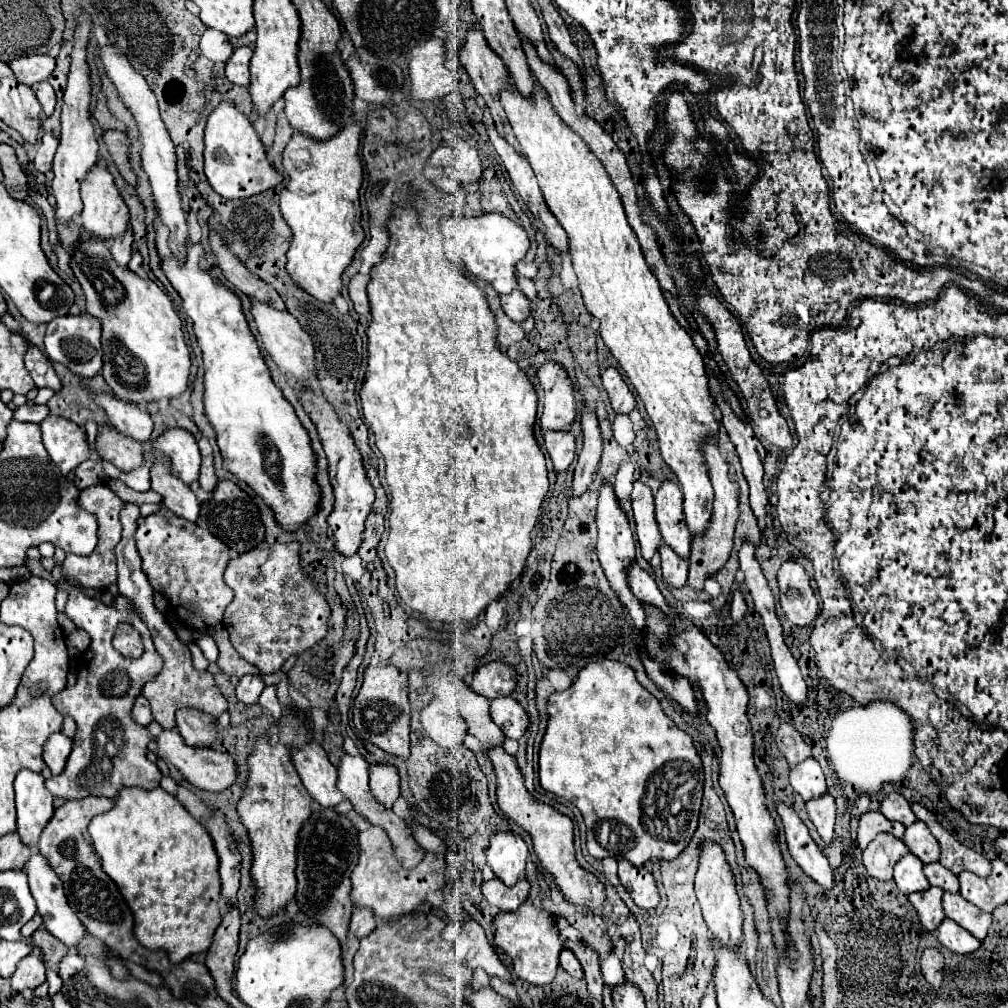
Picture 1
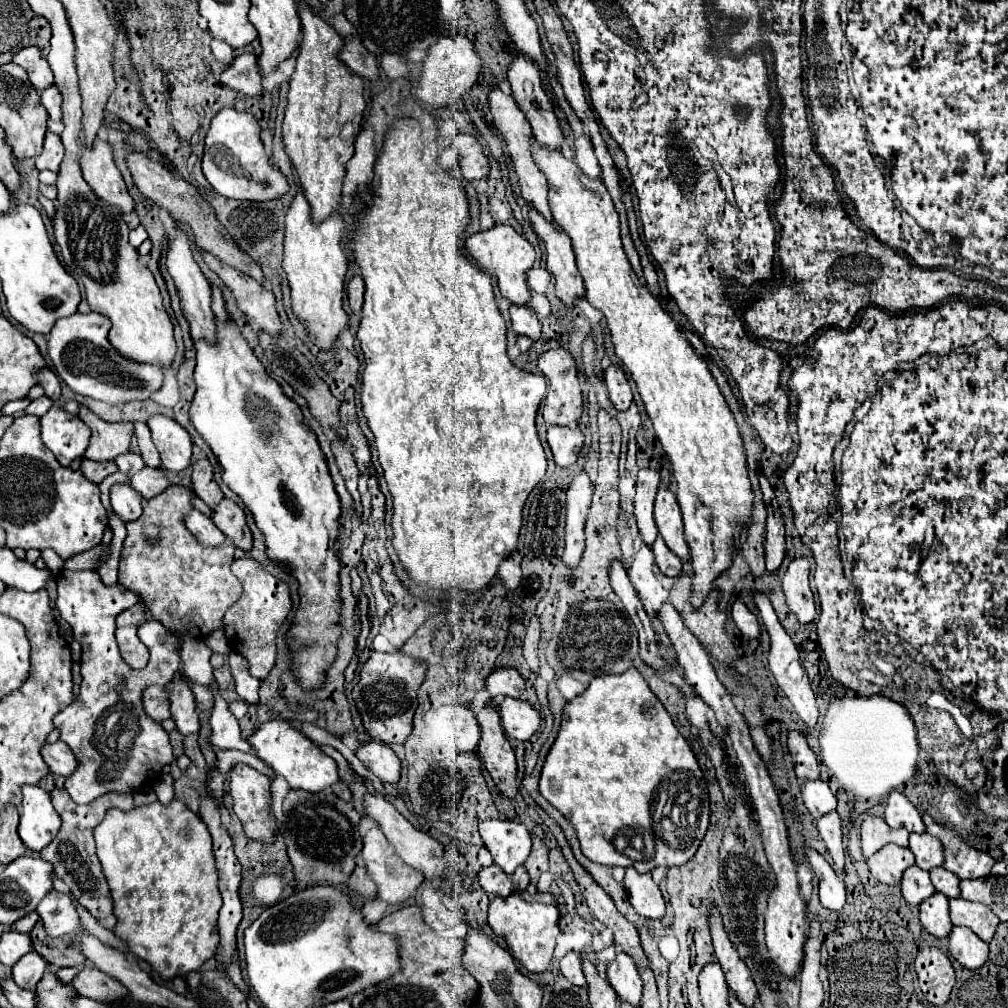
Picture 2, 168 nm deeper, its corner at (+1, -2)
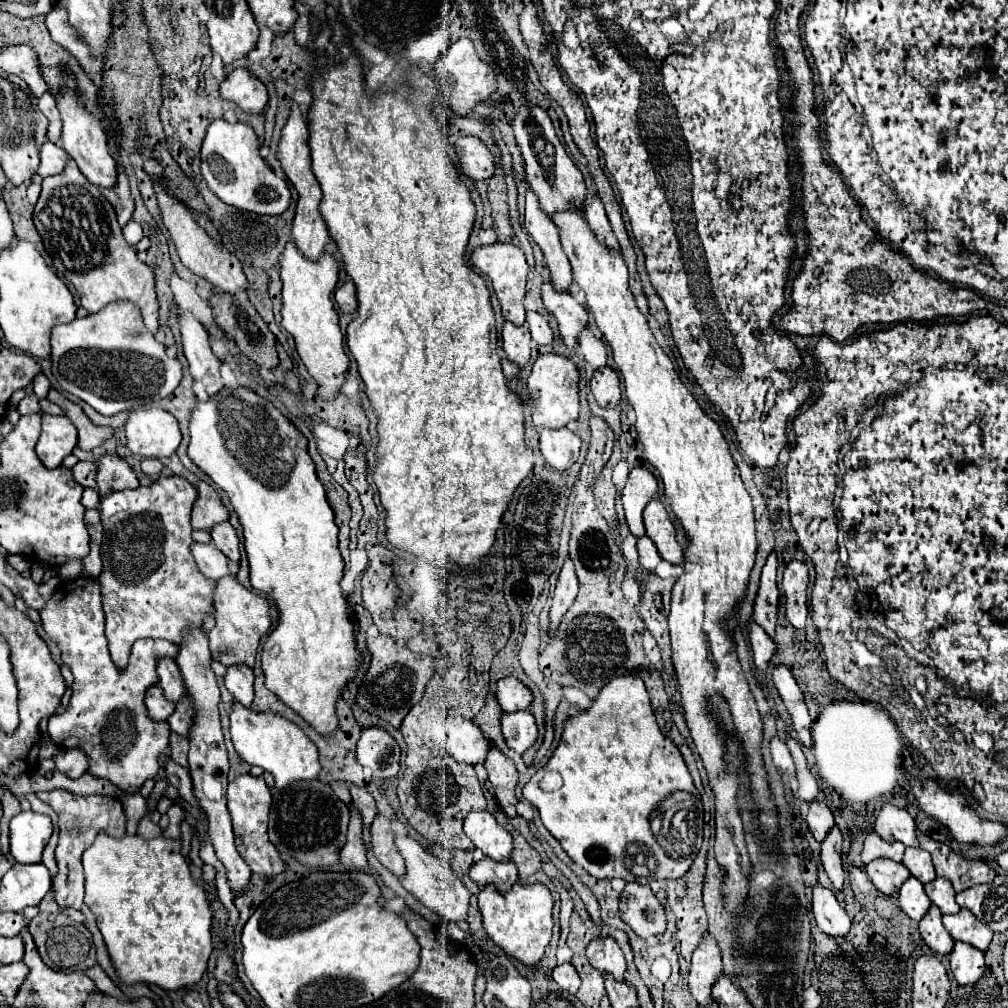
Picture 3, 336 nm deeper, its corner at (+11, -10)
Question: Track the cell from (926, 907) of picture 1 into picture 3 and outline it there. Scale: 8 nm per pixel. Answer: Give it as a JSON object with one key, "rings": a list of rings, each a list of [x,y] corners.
{"rings":[[[932,906],[928,910],[928,914],[920,920],[920,934],[922,934],[922,940],[926,942],[926,946],[932,948],[936,954],[942,954],[942,956],[950,954],[954,940],[942,926],[942,912],[938,910],[938,906]]]}

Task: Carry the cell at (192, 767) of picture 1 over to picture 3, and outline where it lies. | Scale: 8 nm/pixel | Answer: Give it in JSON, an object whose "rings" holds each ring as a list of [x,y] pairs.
{"rings":[[[242,774],[228,786],[228,810],[232,816],[234,824],[234,834],[236,834],[236,848],[240,856],[248,862],[250,870],[262,876],[272,876],[280,874],[288,868],[286,860],[278,856],[276,846],[268,838],[268,812],[272,806],[272,794],[270,788],[266,786],[264,778],[256,778],[252,774]]]}

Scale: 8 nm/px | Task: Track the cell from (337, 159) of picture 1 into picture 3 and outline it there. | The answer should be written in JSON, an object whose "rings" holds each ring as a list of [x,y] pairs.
{"rings":[[[288,242],[282,254],[282,282],[282,326],[294,336],[298,356],[318,384],[318,396],[324,402],[330,402],[342,390],[344,376],[350,368],[350,360],[342,350],[338,312],[332,304],[332,292],[338,282],[338,264],[330,254],[322,254],[320,260],[310,262],[296,250],[294,242]]]}

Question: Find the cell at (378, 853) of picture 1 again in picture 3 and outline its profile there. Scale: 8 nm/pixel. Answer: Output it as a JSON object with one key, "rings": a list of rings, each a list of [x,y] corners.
{"rings":[[[376,814],[370,830],[370,840],[372,840],[372,850],[374,856],[388,868],[392,874],[398,878],[404,876],[404,858],[400,856],[398,848],[394,846],[394,830],[390,826],[390,818]]]}

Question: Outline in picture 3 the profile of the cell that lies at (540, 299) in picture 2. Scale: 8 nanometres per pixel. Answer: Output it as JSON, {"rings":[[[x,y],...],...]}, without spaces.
{"rings":[[[528,312],[528,318],[526,318],[528,326],[530,326],[530,334],[532,334],[532,342],[538,344],[538,346],[546,346],[552,342],[552,330],[548,326],[548,320],[538,314],[538,312]]]}

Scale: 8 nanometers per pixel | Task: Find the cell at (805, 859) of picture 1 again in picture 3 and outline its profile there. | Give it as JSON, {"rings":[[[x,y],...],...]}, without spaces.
{"rings":[[[820,884],[814,888],[814,900],[812,900],[812,912],[816,918],[818,928],[834,938],[842,938],[850,932],[852,920],[846,914],[846,910],[836,900],[834,892],[828,888],[822,888]]]}

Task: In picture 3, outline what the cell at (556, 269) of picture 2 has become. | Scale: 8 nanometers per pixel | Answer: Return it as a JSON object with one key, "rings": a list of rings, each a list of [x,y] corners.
{"rings":[[[550,280],[542,286],[542,300],[544,306],[556,316],[564,344],[568,348],[576,348],[580,332],[588,326],[586,310],[572,298],[570,292],[556,292]]]}

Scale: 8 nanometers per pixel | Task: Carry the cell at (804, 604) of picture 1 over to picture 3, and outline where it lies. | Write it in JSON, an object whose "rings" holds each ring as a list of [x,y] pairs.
{"rings":[[[792,560],[782,578],[786,596],[786,618],[794,628],[804,628],[810,606],[808,606],[808,568],[800,560]]]}

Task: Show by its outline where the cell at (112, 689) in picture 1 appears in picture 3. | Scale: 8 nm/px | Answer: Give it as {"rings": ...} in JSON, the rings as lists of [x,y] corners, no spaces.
{"rings":[[[76,578],[60,584],[40,612],[46,634],[58,644],[62,662],[74,674],[72,698],[62,714],[48,722],[48,734],[60,748],[82,748],[90,758],[90,770],[124,792],[140,792],[142,784],[160,770],[160,756],[168,748],[168,722],[154,722],[146,714],[144,694],[158,682],[158,658],[176,658],[172,642],[134,642],[126,668],[116,668],[104,634],[104,610],[100,584],[94,578]]]}

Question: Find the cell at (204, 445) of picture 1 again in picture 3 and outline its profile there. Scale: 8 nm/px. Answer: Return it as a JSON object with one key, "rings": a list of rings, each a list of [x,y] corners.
{"rings":[[[206,482],[198,484],[198,500],[192,510],[192,528],[194,530],[212,530],[214,524],[226,522],[230,518],[228,508],[222,504],[218,492]]]}

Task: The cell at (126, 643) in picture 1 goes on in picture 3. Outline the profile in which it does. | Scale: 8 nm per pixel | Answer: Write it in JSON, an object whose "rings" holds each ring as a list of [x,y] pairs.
{"rings":[[[180,476],[154,480],[150,486],[138,486],[136,490],[120,490],[100,498],[100,522],[104,526],[104,540],[100,548],[102,574],[98,582],[102,586],[102,608],[106,614],[106,638],[110,654],[116,666],[124,668],[129,661],[130,650],[138,638],[164,638],[180,644],[188,626],[200,626],[206,614],[214,614],[212,592],[216,582],[206,578],[190,552],[192,526],[190,514],[198,498],[198,490]]]}

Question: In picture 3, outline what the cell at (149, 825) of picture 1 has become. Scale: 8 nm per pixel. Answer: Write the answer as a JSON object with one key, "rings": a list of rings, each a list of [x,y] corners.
{"rings":[[[98,834],[96,842],[84,852],[84,902],[96,916],[108,956],[124,984],[144,982],[156,984],[162,990],[180,990],[196,984],[208,968],[208,958],[212,954],[212,914],[206,902],[206,892],[192,878],[188,862],[180,850],[180,840],[164,836],[144,840],[140,836],[112,838],[108,834]]]}

